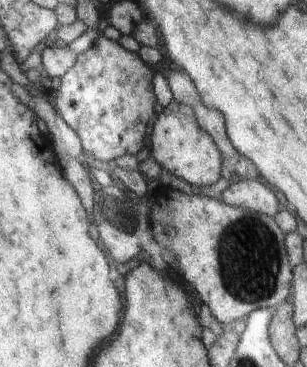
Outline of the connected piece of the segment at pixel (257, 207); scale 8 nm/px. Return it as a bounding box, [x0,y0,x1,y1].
[220,180,280,217]

